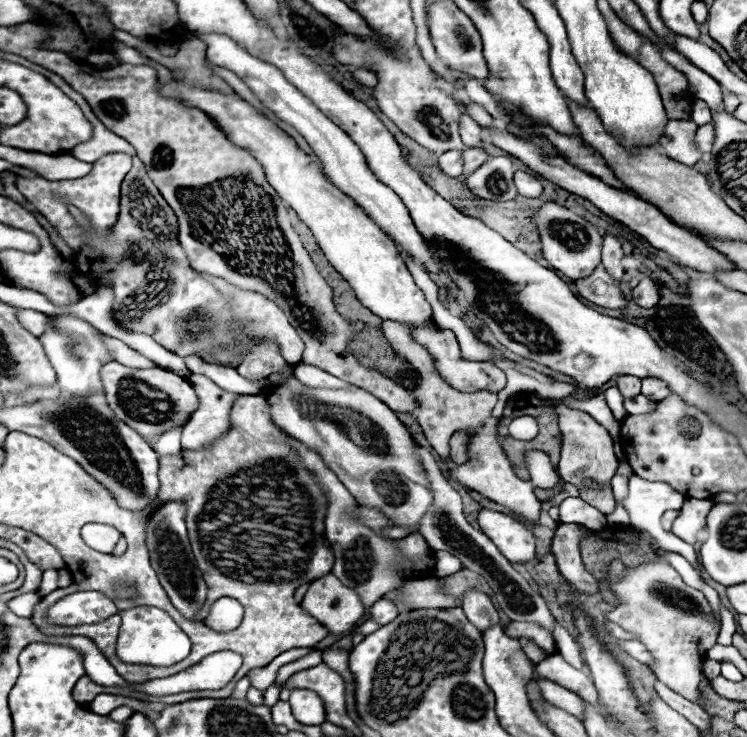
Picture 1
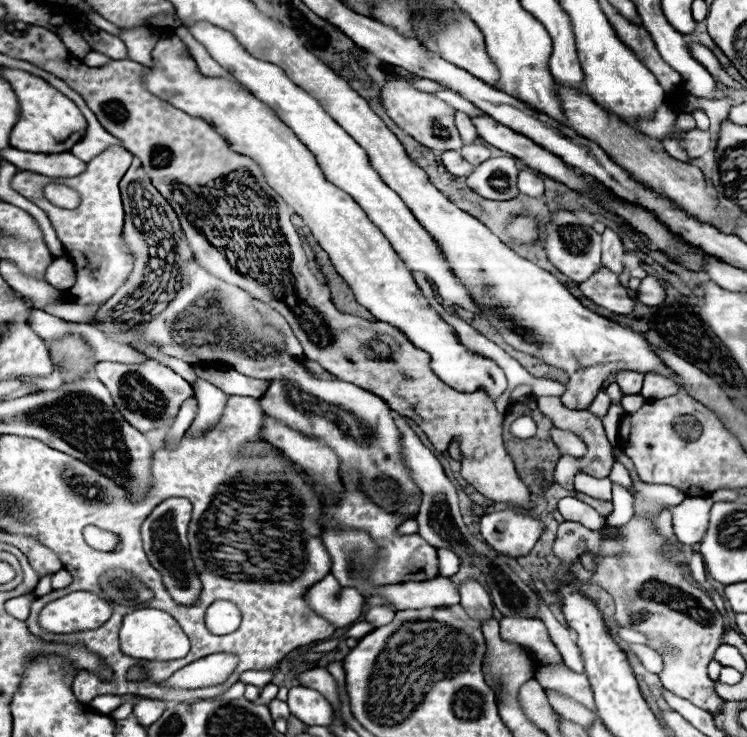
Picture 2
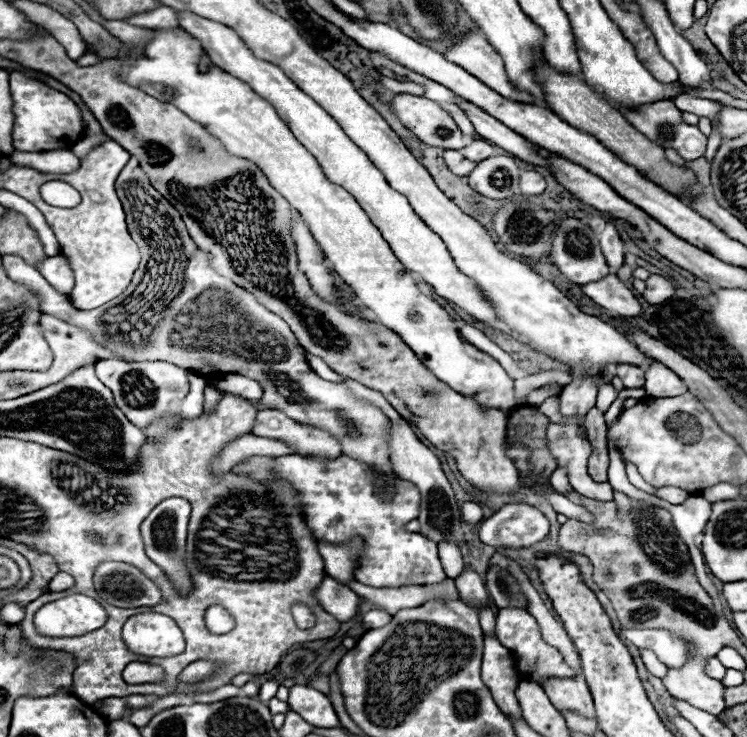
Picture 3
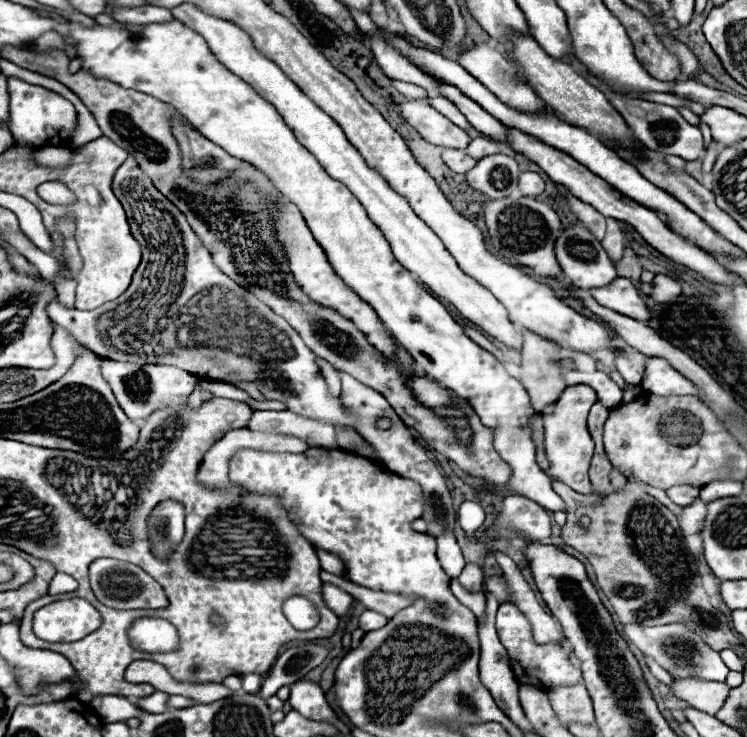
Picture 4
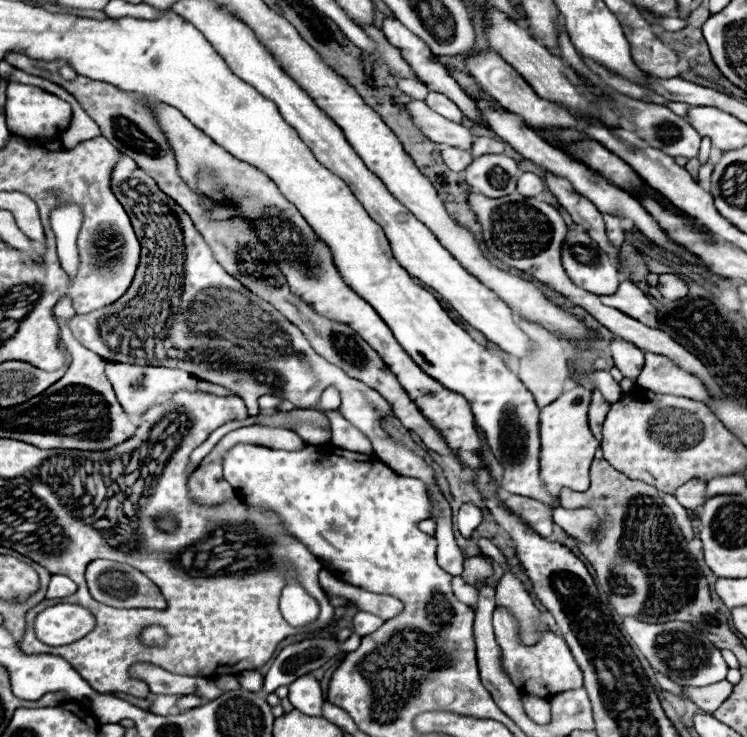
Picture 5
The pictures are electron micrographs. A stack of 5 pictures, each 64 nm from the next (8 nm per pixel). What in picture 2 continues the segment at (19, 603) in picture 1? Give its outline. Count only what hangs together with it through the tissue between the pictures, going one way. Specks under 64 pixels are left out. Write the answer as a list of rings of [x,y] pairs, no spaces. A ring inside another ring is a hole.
[[[18,596],[18,598],[12,598],[6,602],[6,612],[10,616],[14,616],[16,620],[26,620],[28,618],[28,612],[30,612],[30,602],[34,598],[30,596]]]

